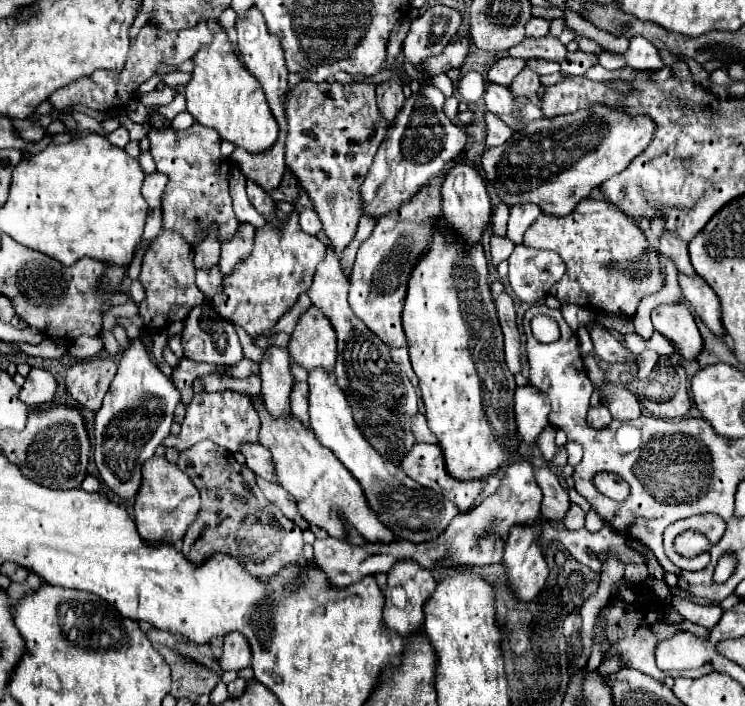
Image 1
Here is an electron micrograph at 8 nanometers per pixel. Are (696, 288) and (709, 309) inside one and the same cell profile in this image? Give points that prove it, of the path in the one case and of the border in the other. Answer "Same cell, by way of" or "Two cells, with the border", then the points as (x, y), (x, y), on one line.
Same cell, by way of (700, 301)

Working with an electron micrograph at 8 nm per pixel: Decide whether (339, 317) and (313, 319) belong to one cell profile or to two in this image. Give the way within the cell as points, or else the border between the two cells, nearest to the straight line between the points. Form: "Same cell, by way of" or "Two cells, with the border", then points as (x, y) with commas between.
Two cells, with the border (312, 305), (326, 315), (330, 324), (334, 327), (337, 336), (337, 358), (333, 375)

